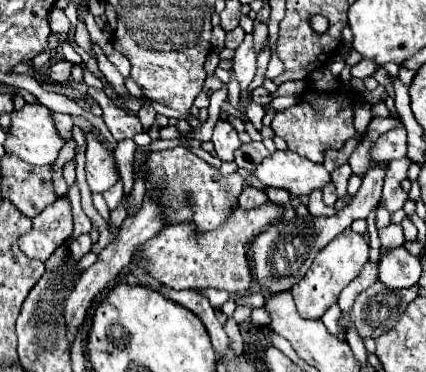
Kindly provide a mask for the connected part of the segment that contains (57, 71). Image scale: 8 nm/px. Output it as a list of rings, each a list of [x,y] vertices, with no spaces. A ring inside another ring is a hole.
[[[59,61],[59,63],[51,65],[43,75],[49,77],[49,81],[53,81],[53,83],[65,83],[71,77],[71,67],[73,67],[73,63]]]

